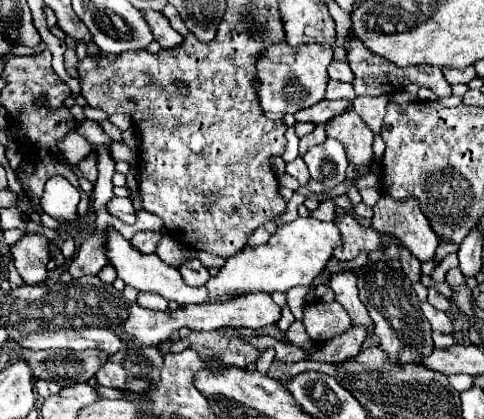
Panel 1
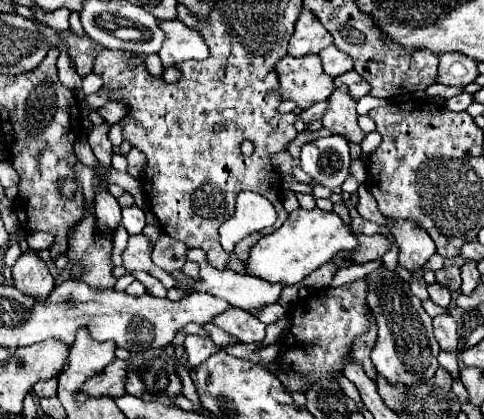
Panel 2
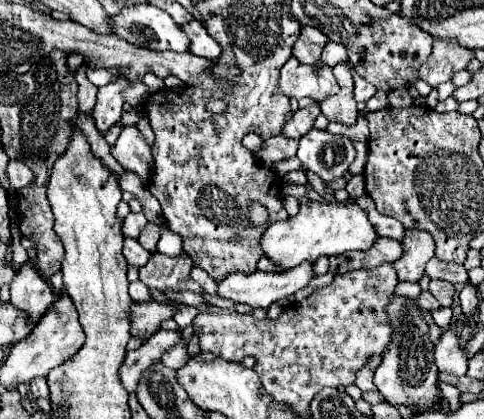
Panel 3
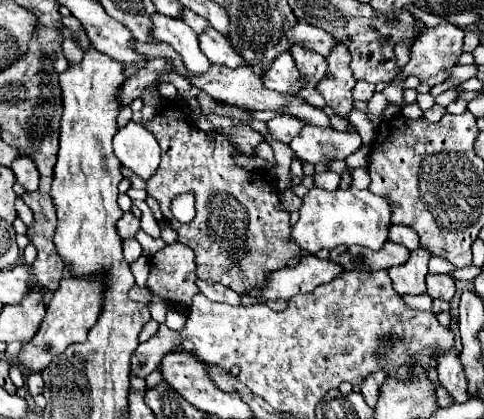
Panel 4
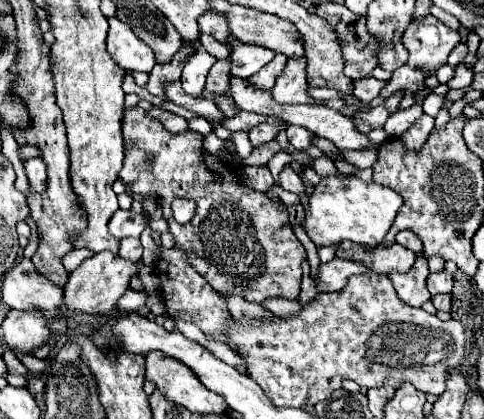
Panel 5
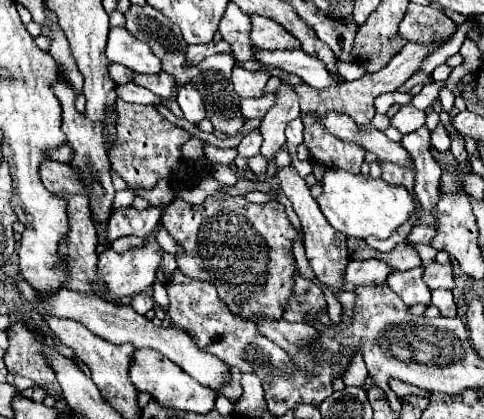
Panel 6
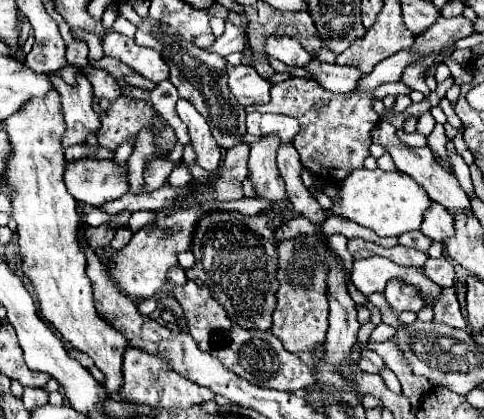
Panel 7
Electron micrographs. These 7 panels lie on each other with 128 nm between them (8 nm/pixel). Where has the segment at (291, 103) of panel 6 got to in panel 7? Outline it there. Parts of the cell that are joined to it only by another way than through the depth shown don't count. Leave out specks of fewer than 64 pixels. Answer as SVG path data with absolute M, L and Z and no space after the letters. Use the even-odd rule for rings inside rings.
M268 134L260 142L252 144L248 160L248 170L250 170L248 178L252 180L258 196L268 198L272 204L276 204L276 200L286 198L284 180L280 178L276 166L278 148L280 148L280 138L276 134Z

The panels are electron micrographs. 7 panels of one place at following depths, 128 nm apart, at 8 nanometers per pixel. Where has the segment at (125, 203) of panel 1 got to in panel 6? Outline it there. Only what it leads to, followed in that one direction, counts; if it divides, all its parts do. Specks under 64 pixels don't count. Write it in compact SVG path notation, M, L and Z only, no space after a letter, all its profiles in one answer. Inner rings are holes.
M118 208L112 212L108 226L106 226L106 236L108 240L116 240L122 236L148 236L160 222L162 210L160 208L146 208L146 210L136 210L136 208Z

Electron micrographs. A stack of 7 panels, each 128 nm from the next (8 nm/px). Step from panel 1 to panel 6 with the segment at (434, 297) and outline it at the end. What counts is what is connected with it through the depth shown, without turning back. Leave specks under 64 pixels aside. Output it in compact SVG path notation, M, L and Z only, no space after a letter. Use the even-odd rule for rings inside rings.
M430 264L424 270L424 282L428 284L430 290L436 288L446 288L452 290L454 288L454 280L452 280L452 264Z

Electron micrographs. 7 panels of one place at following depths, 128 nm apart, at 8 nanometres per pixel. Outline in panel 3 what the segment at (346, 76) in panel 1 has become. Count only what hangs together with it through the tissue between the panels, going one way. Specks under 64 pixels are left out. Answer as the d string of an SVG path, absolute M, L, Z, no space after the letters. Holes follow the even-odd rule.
M328 42L321 53L321 62L328 64L330 68L334 68L336 64L348 64L348 52L342 44L336 42Z

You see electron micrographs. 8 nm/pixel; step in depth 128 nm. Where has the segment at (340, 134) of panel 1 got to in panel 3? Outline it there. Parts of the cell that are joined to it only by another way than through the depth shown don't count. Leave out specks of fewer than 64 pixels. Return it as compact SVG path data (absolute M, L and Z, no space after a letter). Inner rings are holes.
M336 66L334 76L336 76L336 82L340 86L340 92L326 98L320 104L322 114L332 122L340 122L344 126L354 126L356 118L358 118L358 110L356 110L356 100L352 98L354 82L352 82L350 68L348 66Z

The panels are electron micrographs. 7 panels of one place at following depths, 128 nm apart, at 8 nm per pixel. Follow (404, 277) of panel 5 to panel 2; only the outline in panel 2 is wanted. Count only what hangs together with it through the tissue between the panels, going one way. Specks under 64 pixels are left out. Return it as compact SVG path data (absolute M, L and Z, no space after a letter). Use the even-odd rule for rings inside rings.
M388 218L386 228L390 228L392 236L396 238L398 246L400 246L398 262L406 270L414 272L414 270L422 268L428 262L428 258L432 254L436 254L436 246L432 244L432 238L416 222Z

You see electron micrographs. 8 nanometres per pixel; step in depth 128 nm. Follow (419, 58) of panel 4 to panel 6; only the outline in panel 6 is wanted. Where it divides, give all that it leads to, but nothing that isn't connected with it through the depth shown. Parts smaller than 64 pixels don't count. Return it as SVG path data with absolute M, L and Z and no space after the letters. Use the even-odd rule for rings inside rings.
M410 2L408 12L400 22L400 36L418 44L434 44L436 40L446 42L454 32L456 24L440 8L420 6L414 2Z

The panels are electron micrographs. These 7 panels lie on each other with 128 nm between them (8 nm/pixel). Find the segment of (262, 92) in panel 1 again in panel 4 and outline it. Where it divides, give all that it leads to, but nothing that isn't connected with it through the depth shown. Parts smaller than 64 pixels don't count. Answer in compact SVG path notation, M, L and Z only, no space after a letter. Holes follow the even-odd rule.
M290 52L280 54L272 66L262 74L262 82L268 90L276 90L276 92L284 92L284 94L296 94L300 92L298 88L304 86L302 74L296 68Z

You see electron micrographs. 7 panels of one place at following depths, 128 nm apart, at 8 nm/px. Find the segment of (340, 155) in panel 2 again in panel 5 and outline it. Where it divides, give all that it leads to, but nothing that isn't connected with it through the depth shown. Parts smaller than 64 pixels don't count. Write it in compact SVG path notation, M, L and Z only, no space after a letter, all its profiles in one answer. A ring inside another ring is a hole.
M288 126L288 140L296 150L306 150L312 144L314 134L300 126Z

